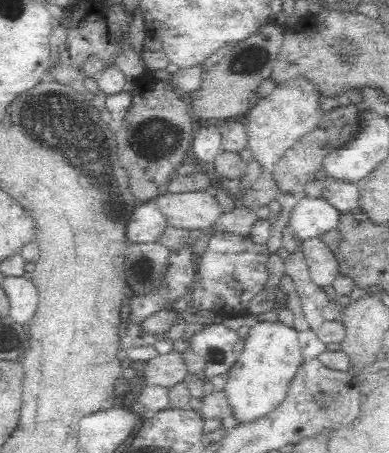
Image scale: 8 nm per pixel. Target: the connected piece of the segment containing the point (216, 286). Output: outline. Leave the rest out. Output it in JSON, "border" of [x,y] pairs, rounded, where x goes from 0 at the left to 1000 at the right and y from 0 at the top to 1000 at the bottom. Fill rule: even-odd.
{"border":[[[571,512],[540,521],[535,543],[512,567],[512,620],[499,627],[496,642],[481,649],[483,673],[501,684],[548,684],[553,689],[599,689],[599,680],[635,687],[643,662],[676,640],[681,623],[692,614],[686,574],[692,554],[684,539],[666,543],[645,532],[640,519],[609,521],[594,512]]]}

